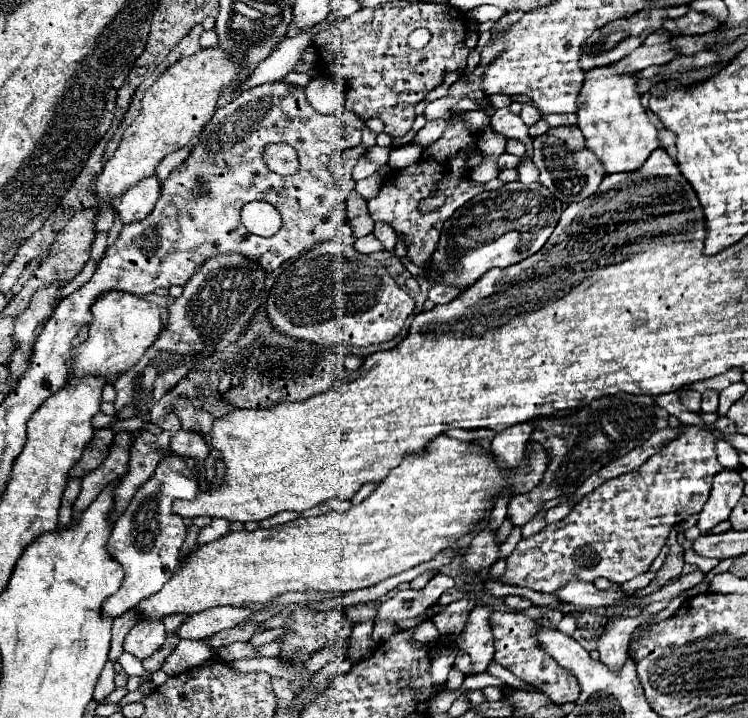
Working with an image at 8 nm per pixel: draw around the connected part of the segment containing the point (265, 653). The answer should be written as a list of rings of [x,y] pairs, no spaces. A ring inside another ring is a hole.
[[[278,640],[263,644],[257,648],[258,657],[275,657],[279,654],[281,642]]]

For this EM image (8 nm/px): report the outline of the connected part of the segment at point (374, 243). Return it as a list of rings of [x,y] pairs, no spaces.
[[[367,234],[367,236],[363,236],[363,238],[359,238],[359,240],[355,242],[355,248],[357,248],[359,252],[363,252],[363,254],[373,254],[373,252],[383,250],[383,244],[381,244],[373,234]]]

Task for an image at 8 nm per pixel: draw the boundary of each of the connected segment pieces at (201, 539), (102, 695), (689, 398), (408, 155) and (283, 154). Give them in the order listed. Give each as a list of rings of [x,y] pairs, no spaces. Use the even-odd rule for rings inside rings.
[[[213,520],[209,526],[205,526],[205,528],[199,530],[197,546],[209,544],[209,542],[213,542],[213,540],[219,540],[219,538],[225,536],[227,532],[229,532],[229,522],[225,522],[225,520]]]
[[[107,662],[105,668],[103,668],[103,672],[101,672],[101,678],[99,678],[97,686],[95,686],[95,692],[93,692],[93,700],[95,700],[95,702],[103,702],[103,700],[115,690],[113,674],[115,674],[113,662]]]
[[[685,392],[685,394],[681,394],[681,402],[683,402],[691,412],[699,412],[701,394],[699,394],[699,392]]]
[[[407,144],[407,146],[401,146],[401,148],[395,148],[391,150],[389,154],[389,168],[391,170],[401,170],[413,162],[417,162],[421,158],[421,150],[415,146],[415,144]]]
[[[269,144],[265,150],[265,162],[277,174],[297,172],[297,152],[287,144]]]

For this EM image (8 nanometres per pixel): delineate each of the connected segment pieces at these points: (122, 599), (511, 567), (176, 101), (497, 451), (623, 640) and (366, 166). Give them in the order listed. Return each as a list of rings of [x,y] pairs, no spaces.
[[[177,454],[165,456],[159,462],[153,478],[147,480],[137,490],[129,508],[115,522],[111,530],[111,538],[107,540],[107,552],[111,554],[111,558],[115,558],[123,566],[125,578],[123,578],[121,588],[103,602],[101,606],[103,616],[117,618],[129,610],[135,610],[135,606],[143,598],[157,594],[177,570],[179,550],[185,542],[187,526],[183,524],[183,518],[171,514],[171,504],[175,498],[191,500],[199,492],[199,482],[195,482],[195,478],[181,476],[181,472],[185,470],[183,464],[185,464],[183,458]]]
[[[687,426],[677,440],[663,446],[663,450],[651,456],[643,466],[639,466],[639,470],[603,482],[599,490],[593,490],[587,494],[587,498],[577,502],[573,512],[559,524],[549,524],[539,534],[527,538],[525,546],[519,542],[513,554],[507,558],[507,568],[499,580],[545,594],[555,594],[559,586],[565,586],[571,580],[593,582],[597,578],[607,578],[609,582],[625,584],[631,578],[645,574],[665,546],[671,528],[685,522],[691,514],[699,514],[703,510],[711,492],[713,476],[723,470],[723,466],[717,462],[715,440],[717,438],[705,428]]]
[[[211,46],[193,56],[181,58],[155,80],[155,84],[143,96],[143,108],[139,116],[125,128],[119,148],[93,182],[93,190],[105,206],[95,218],[97,232],[109,232],[109,228],[113,226],[115,210],[111,210],[111,204],[115,198],[119,198],[139,180],[153,176],[157,164],[167,154],[187,146],[193,136],[197,138],[201,134],[203,126],[215,114],[223,86],[235,82],[241,68],[243,64],[237,58],[231,58],[227,50],[221,50],[221,46]]]
[[[517,424],[499,434],[495,434],[491,442],[491,450],[499,464],[505,468],[517,468],[525,456],[525,444],[531,438],[533,424]]]
[[[656,613],[637,617],[611,618],[605,626],[605,632],[597,638],[601,662],[611,666],[611,670],[619,670],[623,662],[627,662],[627,646],[633,630],[643,623],[649,622]]]
[[[363,156],[357,160],[357,164],[355,164],[355,168],[353,168],[353,180],[355,182],[359,182],[359,180],[363,180],[363,178],[367,178],[367,176],[371,176],[375,172],[375,164],[371,164],[369,160],[365,160]]]

